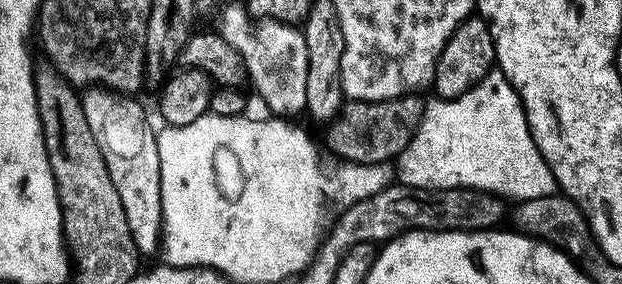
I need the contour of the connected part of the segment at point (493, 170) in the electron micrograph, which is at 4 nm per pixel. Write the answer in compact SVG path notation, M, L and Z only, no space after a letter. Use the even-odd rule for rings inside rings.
M499 70L488 72L482 82L460 96L460 180L464 180L464 188L494 192L501 198L557 195L554 174L548 169L548 164L534 142L532 131L528 129L524 103L512 89L512 83Z

